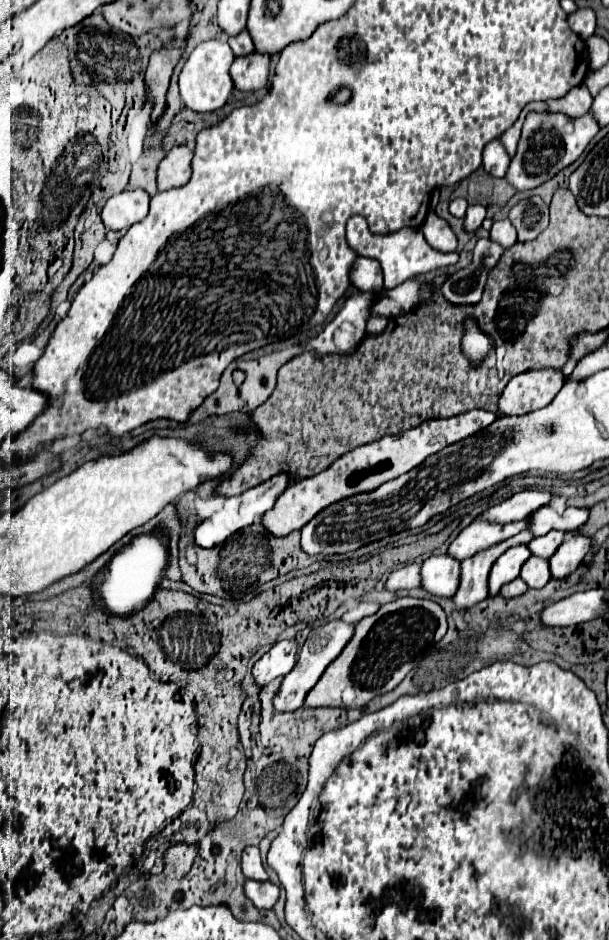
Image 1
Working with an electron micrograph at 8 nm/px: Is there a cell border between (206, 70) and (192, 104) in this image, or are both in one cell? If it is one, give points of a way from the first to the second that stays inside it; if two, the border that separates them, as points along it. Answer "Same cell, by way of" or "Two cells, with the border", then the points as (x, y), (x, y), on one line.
Same cell, by way of (197, 88)

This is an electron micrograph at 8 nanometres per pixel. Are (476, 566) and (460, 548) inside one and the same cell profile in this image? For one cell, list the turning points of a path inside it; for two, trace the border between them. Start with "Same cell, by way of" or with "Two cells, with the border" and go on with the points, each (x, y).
Two cells, with the border (461, 563), (469, 557), (475, 556), (478, 552), (491, 548), (494, 544), (499, 544), (529, 529)

